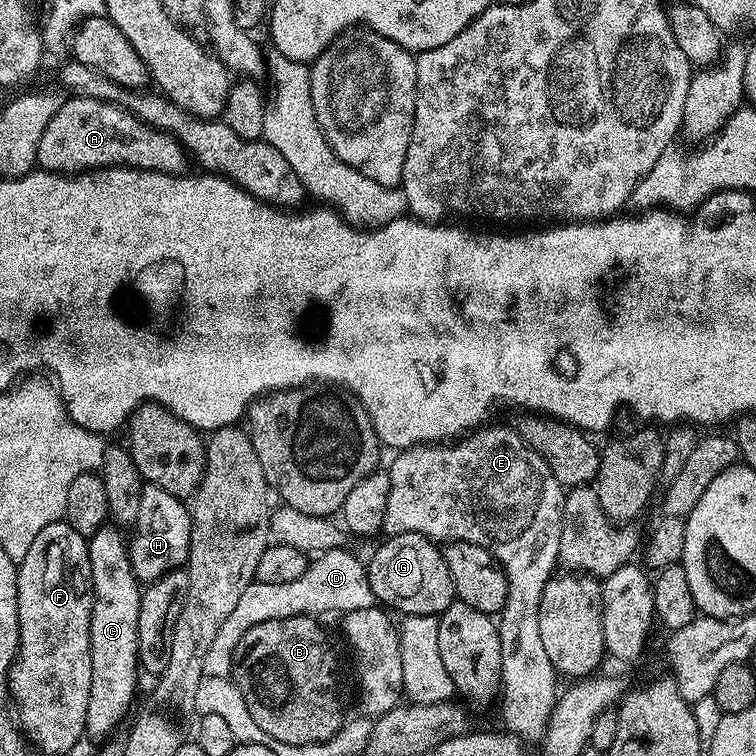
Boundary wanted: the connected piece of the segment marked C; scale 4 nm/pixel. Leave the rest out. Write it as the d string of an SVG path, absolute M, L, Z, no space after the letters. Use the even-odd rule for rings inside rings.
M109 522L87 537L92 571L90 614L90 706L86 710L85 733L107 738L125 723L124 715L136 696L136 672L140 655L141 581L136 579L128 557L126 536Z

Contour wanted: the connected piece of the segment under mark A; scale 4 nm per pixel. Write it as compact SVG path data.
M111 104L108 116L68 116L68 112L64 112L64 116L60 116L60 128L46 126L42 142L38 142L36 159L41 169L65 174L117 166L180 174L185 171L186 153L176 137L144 124L119 104Z

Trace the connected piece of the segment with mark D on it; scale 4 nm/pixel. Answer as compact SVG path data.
M347 547L332 548L329 552L321 552L309 563L306 574L302 578L294 578L294 582L254 582L246 586L242 598L238 598L238 606L222 622L214 642L210 642L210 650L206 650L206 658L202 658L204 675L215 680L224 680L232 675L232 662L229 659L242 634L250 630L250 626L258 626L258 622L270 622L278 618L320 614L316 612L353 612L363 608L371 608L377 603L374 590L368 581L368 569L365 561L359 560Z

